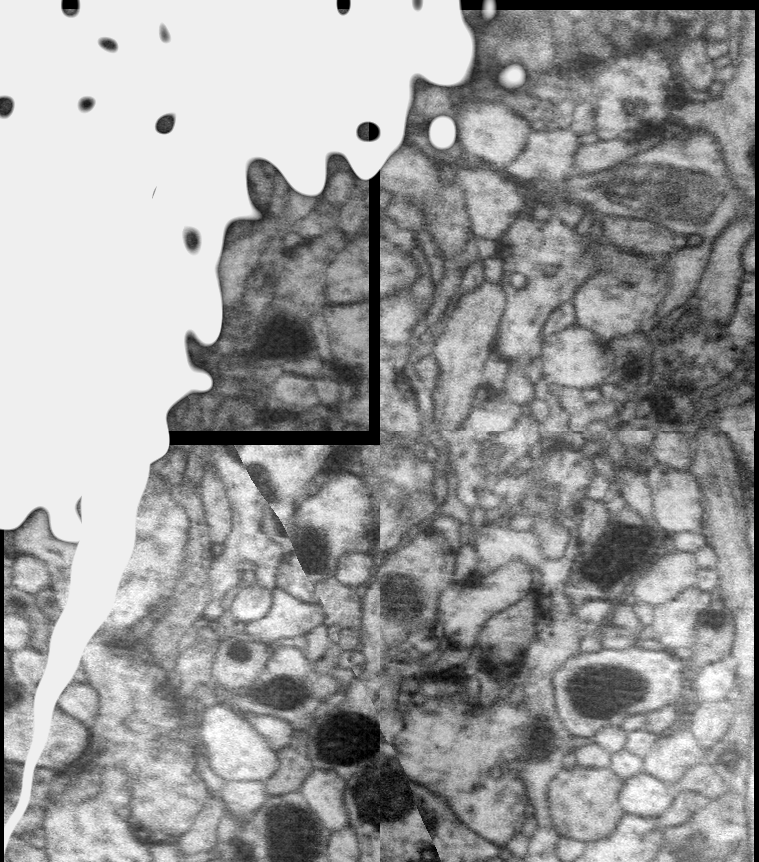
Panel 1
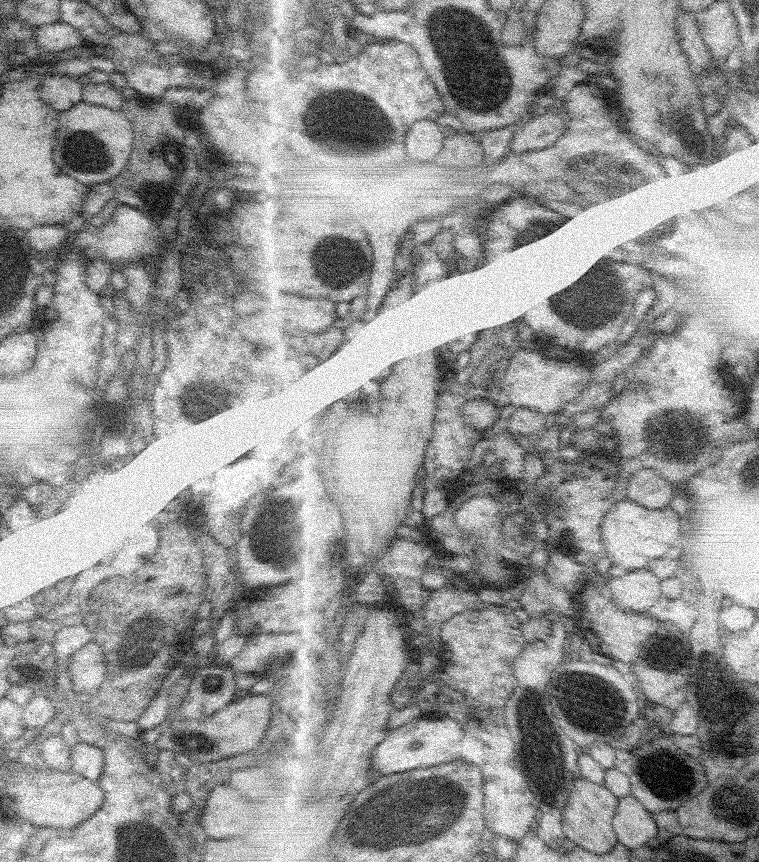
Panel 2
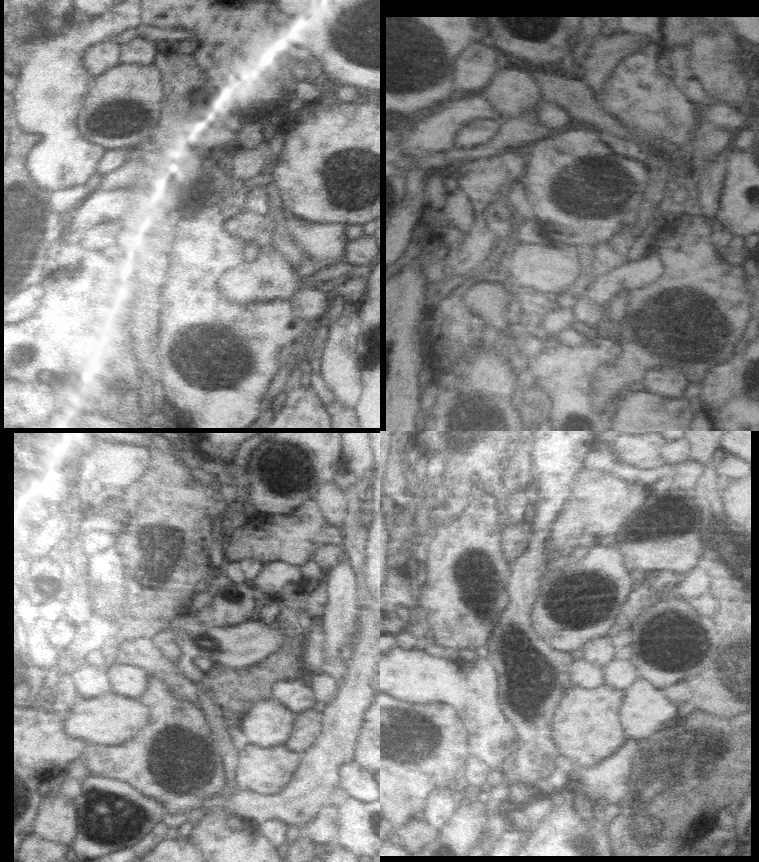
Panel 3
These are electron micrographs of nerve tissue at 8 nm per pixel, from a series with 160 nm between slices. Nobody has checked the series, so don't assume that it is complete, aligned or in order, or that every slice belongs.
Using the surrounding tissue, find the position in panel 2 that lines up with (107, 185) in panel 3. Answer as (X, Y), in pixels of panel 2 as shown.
(87, 223)

